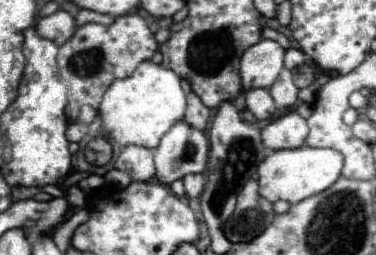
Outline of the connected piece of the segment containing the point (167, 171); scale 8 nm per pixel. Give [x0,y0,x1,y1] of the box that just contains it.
[154,121,210,183]

